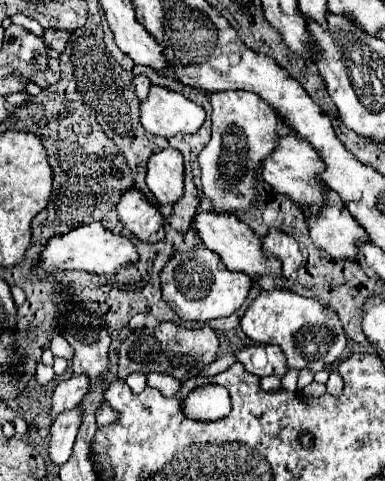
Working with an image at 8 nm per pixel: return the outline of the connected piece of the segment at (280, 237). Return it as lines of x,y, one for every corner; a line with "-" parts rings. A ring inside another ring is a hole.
270,230
264,238
262,238
262,246
266,256
276,256
282,260
282,274
284,278
294,278
300,262
302,262
302,252
298,242
294,240
294,236
286,234
286,232
278,232
278,230

